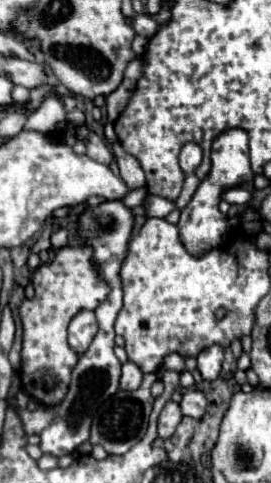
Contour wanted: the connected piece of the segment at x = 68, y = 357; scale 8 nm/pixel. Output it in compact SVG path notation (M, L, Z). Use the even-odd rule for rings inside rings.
M63 247L51 263L43 263L33 275L35 297L19 307L23 323L21 349L21 385L41 405L55 405L69 389L71 371L77 365L77 353L67 343L67 325L81 309L95 309L109 293L109 285L99 279L91 265L91 247Z

